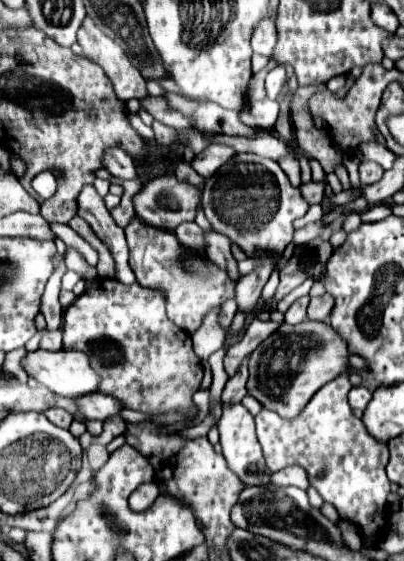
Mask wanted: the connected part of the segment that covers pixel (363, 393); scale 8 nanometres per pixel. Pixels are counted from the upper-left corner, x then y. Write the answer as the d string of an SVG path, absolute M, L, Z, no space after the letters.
M352 387L350 393L348 393L348 399L350 399L350 407L352 409L364 411L366 405L368 405L368 401L372 399L372 393L366 387Z

